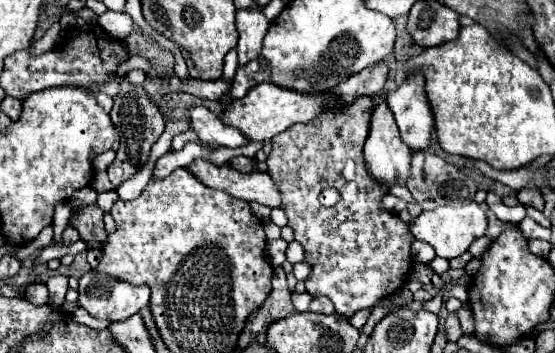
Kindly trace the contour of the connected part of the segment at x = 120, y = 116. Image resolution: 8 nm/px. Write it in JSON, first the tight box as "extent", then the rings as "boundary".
{"extent":[108,79,164,185],"boundary":[[[122,79],[120,93],[114,97],[114,107],[110,111],[110,119],[120,135],[120,149],[116,151],[116,159],[108,167],[108,177],[112,183],[120,185],[120,183],[128,181],[132,175],[136,175],[148,163],[150,149],[164,131],[164,117],[160,115],[158,107],[152,101],[148,101],[142,87],[130,85],[126,79]]]}

